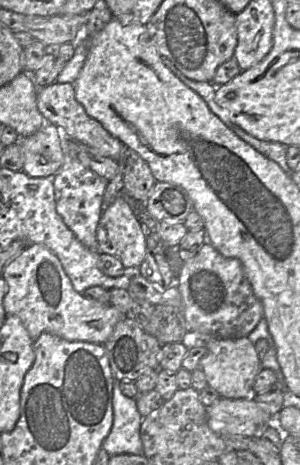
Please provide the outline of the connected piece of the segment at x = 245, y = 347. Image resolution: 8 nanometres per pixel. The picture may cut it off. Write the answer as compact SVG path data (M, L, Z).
M187 333L182 343L190 347L205 346L207 354L200 360L208 386L216 390L221 398L244 399L252 397L256 375L262 370L255 344L247 337L238 339L202 338L197 333Z

